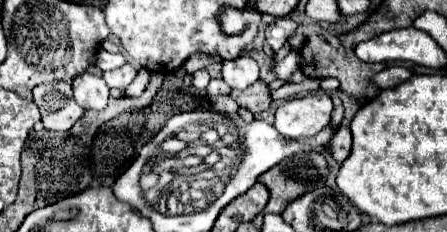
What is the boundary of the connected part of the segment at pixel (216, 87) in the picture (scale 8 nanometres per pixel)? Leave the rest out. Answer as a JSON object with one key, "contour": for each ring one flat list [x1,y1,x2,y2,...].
{"contour":[[212,78,212,80,210,80,210,84,208,84,208,88,206,88,206,92,208,92,210,96,230,94,230,88,228,88,228,84,226,84,222,78]]}

